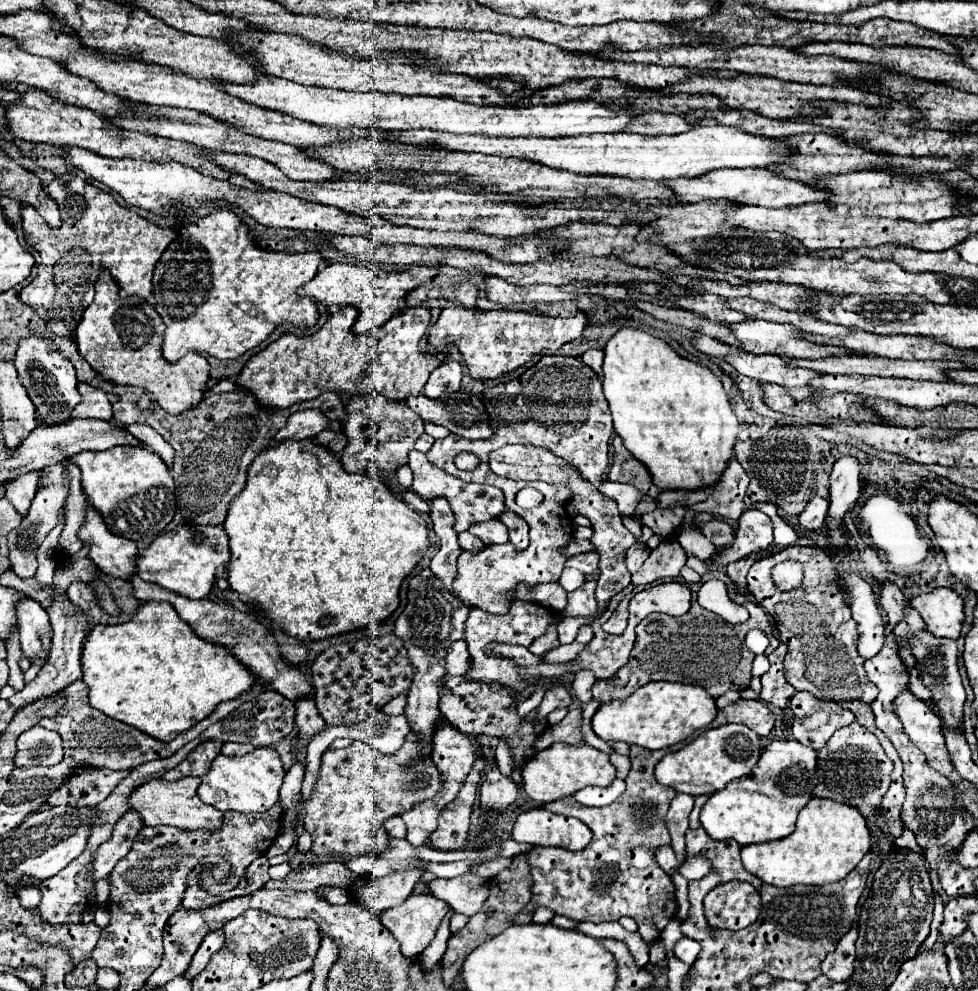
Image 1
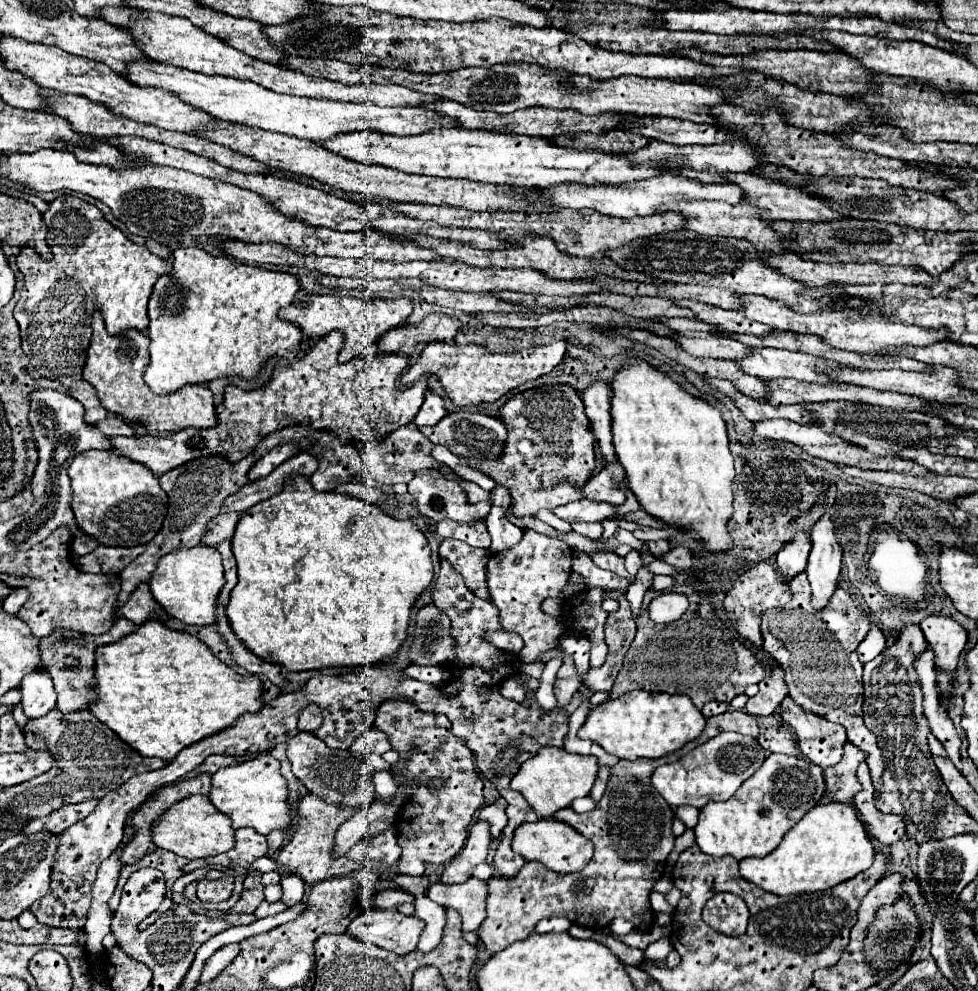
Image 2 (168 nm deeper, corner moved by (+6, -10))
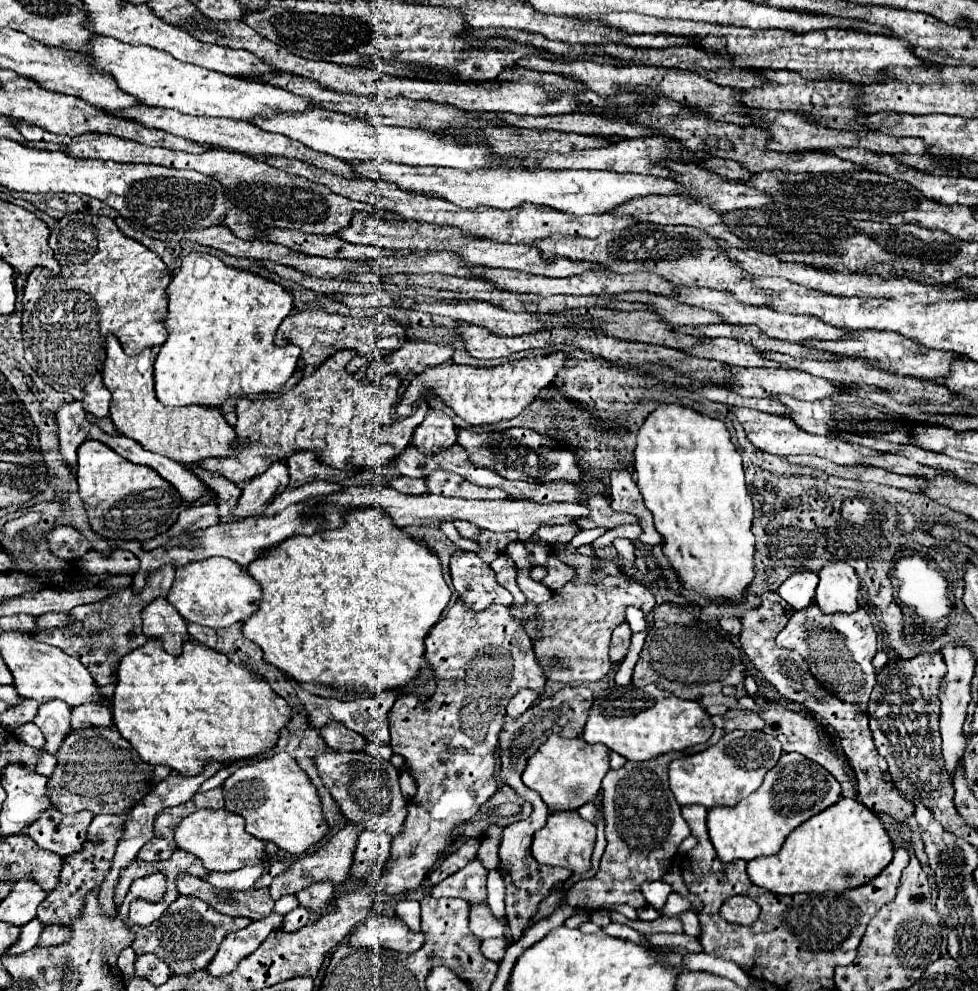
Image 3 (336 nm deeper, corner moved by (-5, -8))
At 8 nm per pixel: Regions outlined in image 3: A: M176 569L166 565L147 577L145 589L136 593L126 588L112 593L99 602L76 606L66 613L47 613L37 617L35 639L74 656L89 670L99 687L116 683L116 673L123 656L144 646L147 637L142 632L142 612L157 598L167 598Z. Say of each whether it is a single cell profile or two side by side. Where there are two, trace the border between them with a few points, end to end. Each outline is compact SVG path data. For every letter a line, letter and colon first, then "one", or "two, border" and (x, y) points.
A: two, border (66, 613), (69, 621), (65, 624), (38, 630)

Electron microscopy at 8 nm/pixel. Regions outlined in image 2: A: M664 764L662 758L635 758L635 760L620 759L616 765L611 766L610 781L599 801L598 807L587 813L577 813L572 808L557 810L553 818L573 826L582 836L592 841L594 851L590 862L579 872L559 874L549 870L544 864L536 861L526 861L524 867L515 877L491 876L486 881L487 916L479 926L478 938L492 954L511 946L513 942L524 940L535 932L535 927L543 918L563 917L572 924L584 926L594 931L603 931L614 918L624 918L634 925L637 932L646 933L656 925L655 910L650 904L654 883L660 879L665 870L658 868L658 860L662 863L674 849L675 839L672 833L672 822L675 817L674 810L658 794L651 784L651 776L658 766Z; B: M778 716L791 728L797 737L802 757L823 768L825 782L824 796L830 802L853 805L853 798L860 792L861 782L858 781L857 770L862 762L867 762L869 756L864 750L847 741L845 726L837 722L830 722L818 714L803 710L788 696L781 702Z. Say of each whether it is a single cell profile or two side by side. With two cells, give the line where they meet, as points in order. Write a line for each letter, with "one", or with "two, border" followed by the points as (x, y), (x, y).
A: one
B: two, border (847, 741), (843, 744), (841, 758), (833, 765), (823, 768)

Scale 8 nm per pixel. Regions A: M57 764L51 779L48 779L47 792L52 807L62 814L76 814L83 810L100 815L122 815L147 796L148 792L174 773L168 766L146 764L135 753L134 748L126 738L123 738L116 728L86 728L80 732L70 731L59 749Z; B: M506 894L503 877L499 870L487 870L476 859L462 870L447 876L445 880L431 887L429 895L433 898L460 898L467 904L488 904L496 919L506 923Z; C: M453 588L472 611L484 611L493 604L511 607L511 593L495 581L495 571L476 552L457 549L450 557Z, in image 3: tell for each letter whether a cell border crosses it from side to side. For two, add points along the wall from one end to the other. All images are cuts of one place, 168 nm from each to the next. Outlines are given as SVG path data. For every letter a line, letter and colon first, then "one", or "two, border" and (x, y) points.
A: one
B: two, border (488, 870), (485, 883), (487, 902)
C: one

